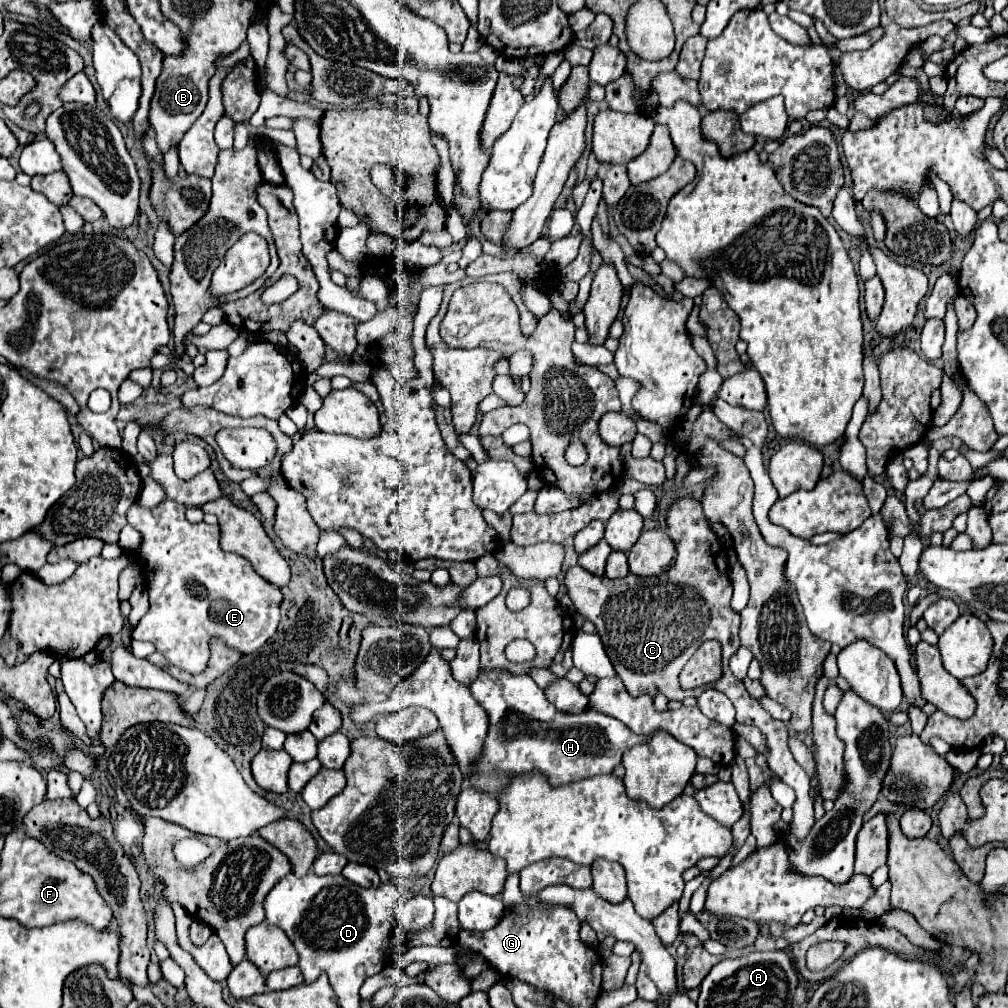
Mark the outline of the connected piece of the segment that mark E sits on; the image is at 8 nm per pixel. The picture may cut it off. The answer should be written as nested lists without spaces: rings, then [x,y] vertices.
[[[163,500],[151,510],[133,504],[127,512],[127,520],[143,534],[143,544],[135,554],[147,570],[147,590],[151,602],[149,612],[137,624],[137,632],[147,632],[147,642],[153,642],[169,664],[197,674],[203,672],[209,660],[209,642],[213,636],[223,638],[229,648],[235,648],[241,654],[251,654],[275,634],[279,624],[279,604],[283,598],[281,590],[257,576],[243,556],[221,550],[219,526],[209,526],[205,522],[189,524],[185,520],[185,506],[173,500]]]

